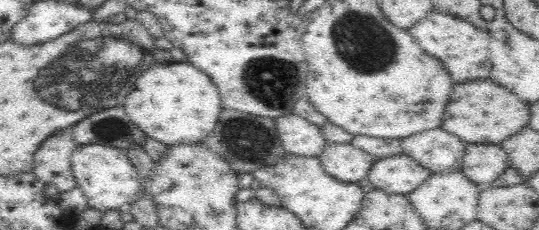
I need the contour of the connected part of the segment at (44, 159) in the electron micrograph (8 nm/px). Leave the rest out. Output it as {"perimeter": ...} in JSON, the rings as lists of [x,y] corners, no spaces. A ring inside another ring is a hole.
{"perimeter":[[[68,128],[52,134],[33,156],[35,176],[44,185],[57,187],[60,194],[73,190],[77,183],[70,170],[70,158],[77,147]]]}

